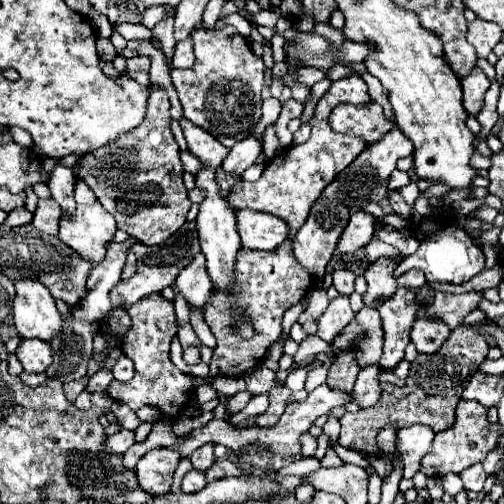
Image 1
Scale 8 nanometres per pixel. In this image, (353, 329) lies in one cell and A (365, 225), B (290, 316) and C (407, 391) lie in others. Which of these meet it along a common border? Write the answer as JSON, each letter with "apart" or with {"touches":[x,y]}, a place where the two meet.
{"A":"apart","B":"apart","C":"apart"}

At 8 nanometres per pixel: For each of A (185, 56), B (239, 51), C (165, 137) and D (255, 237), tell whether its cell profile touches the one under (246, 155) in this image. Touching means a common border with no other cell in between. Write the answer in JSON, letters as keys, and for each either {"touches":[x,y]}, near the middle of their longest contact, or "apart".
{"A":"apart","B":{"touches":[241,139]},"C":"apart","D":"apart"}

